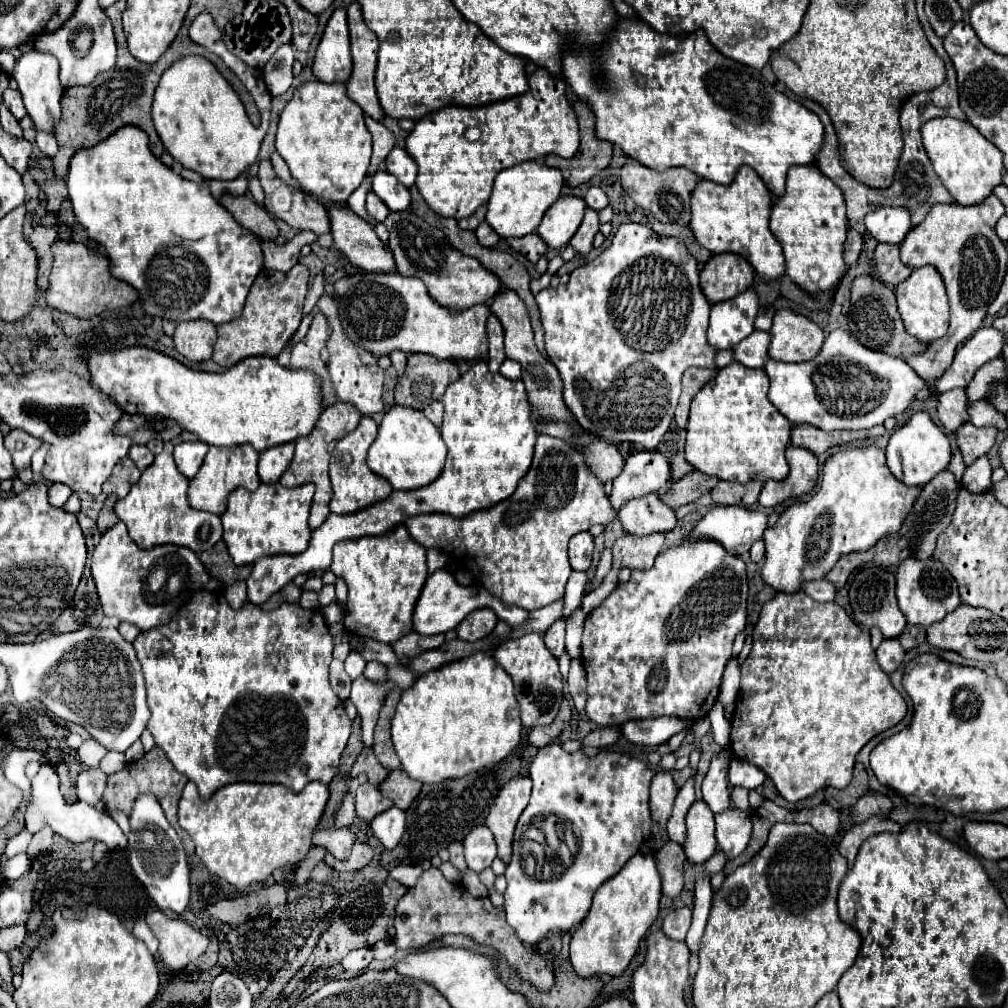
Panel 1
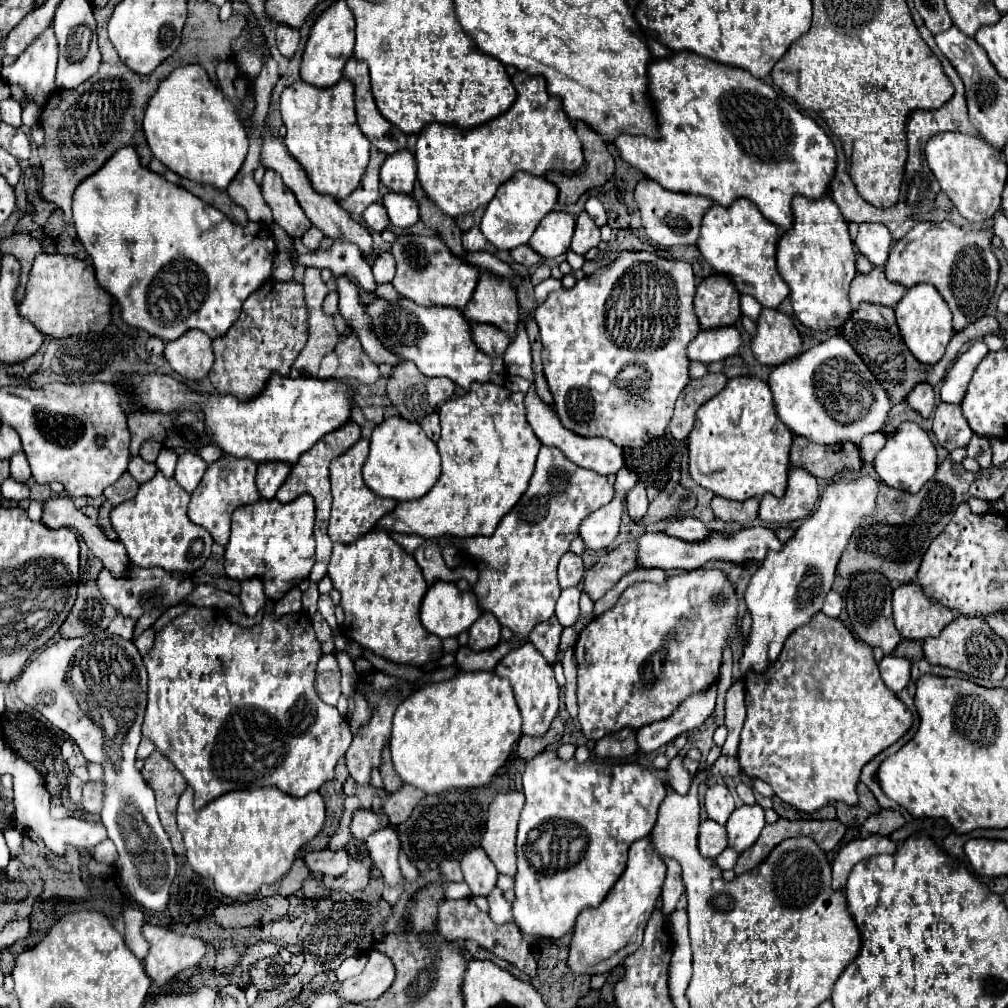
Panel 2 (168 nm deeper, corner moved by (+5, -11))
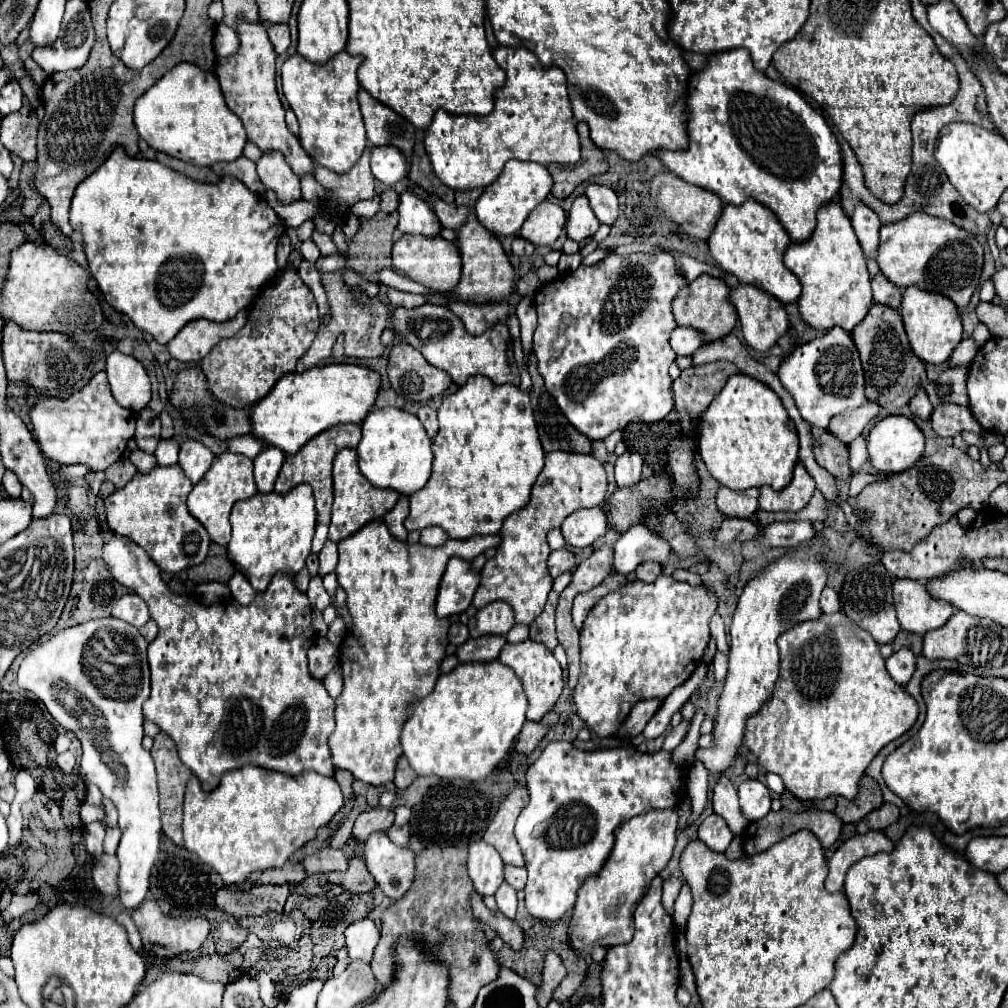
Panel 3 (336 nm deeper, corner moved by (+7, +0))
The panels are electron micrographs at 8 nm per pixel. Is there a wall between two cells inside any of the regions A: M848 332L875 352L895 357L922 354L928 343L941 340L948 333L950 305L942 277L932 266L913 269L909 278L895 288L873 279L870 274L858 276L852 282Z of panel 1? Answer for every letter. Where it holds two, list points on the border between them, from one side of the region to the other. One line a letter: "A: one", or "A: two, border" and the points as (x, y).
A: two, border (893, 289), (897, 310), (906, 332), (916, 340), (927, 344)

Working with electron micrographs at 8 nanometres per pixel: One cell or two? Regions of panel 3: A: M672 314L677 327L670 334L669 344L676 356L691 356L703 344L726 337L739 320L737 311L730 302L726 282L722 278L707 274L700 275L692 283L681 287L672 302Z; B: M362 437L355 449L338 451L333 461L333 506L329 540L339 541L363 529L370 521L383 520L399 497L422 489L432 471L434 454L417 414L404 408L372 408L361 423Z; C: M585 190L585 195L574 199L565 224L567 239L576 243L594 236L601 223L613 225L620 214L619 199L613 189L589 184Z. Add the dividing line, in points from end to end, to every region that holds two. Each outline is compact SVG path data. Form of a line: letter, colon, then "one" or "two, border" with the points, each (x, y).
A: two, border (677, 326), (694, 328), (702, 336), (703, 343)
B: two, border (355, 449), (358, 469), (376, 486), (391, 488), (401, 495)
C: two, border (585, 195), (591, 210), (600, 224)

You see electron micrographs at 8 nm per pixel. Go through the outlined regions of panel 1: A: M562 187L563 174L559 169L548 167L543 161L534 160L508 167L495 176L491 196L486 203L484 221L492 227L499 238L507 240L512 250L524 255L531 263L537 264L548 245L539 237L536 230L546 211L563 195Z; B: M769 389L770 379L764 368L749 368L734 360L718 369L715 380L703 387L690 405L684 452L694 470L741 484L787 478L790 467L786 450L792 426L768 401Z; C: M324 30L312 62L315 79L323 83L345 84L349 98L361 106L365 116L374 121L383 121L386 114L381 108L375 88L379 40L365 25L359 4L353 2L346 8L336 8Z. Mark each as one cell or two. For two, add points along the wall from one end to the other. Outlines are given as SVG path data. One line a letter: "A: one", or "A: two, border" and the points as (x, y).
A: two, border (535, 232), (510, 237), (507, 240)
B: one
C: two, border (346, 8), (349, 52), (352, 64), (350, 74), (345, 83)

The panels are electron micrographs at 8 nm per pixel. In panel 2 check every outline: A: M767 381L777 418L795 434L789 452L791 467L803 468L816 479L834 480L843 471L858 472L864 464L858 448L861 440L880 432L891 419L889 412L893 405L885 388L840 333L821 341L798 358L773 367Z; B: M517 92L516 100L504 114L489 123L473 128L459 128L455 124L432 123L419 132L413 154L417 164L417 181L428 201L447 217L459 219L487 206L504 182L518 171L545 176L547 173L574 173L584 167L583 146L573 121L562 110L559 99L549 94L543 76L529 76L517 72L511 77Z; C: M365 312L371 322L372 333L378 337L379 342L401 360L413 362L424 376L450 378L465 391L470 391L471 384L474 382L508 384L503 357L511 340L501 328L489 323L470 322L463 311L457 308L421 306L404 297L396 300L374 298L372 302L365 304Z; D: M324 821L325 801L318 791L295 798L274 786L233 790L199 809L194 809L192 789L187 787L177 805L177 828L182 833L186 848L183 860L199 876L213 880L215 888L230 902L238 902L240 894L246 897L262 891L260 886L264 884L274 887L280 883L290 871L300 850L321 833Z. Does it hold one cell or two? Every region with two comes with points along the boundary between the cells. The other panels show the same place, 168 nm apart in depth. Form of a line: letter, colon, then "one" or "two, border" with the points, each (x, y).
A: two, border (795, 436), (801, 435), (817, 443), (830, 444), (850, 441), (857, 445)
B: one
C: two, border (471, 322), (471, 339), (475, 345), (487, 355), (502, 357)
D: one

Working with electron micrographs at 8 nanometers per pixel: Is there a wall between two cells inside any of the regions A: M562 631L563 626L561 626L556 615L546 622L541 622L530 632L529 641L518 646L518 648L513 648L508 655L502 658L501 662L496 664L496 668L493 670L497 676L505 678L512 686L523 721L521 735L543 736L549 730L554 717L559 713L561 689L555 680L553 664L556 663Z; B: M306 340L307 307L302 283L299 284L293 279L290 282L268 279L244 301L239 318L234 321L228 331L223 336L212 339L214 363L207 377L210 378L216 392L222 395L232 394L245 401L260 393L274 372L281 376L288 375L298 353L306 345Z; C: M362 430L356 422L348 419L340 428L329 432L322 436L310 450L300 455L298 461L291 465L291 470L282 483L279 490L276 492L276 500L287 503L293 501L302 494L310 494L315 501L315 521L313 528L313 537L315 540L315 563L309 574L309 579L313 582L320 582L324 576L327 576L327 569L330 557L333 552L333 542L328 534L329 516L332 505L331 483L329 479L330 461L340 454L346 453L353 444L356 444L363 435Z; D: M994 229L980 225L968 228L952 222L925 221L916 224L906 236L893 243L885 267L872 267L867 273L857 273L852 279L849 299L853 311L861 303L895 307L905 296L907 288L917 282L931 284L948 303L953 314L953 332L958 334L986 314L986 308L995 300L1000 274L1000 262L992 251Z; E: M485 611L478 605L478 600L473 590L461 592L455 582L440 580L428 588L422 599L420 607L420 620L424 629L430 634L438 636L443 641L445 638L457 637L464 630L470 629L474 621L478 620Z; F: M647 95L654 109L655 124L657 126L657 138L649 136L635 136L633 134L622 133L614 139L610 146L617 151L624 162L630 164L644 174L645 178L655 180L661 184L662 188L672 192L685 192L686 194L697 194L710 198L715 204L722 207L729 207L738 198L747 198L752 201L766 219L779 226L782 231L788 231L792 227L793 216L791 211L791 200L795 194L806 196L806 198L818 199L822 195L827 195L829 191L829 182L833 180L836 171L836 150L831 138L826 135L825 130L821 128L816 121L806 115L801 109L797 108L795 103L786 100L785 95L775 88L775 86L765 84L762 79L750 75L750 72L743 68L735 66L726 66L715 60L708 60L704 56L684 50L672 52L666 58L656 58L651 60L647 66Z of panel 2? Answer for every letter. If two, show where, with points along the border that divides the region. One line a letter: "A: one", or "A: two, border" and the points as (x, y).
A: two, border (528, 641), (540, 653), (552, 665)
B: one
C: one
D: two, border (885, 267), (885, 276), (906, 288)
E: one
F: one

